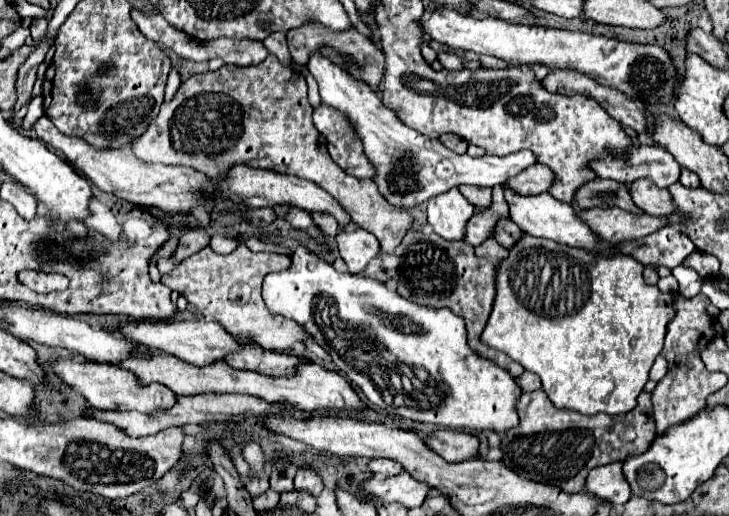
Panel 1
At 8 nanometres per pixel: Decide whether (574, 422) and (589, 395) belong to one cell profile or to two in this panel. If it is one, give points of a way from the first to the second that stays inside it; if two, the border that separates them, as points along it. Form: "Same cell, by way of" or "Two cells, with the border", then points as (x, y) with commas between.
Two cells, with the border (542, 388), (556, 408), (572, 409), (586, 416), (597, 413), (619, 416), (628, 413), (637, 406), (638, 396), (644, 391)

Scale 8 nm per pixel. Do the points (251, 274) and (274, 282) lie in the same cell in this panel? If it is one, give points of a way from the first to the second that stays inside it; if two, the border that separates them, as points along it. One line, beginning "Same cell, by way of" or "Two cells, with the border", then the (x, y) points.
Two cells, with the border (291, 256), (288, 269), (269, 273), (264, 278), (262, 298), (271, 313), (295, 321), (306, 331), (307, 337)

